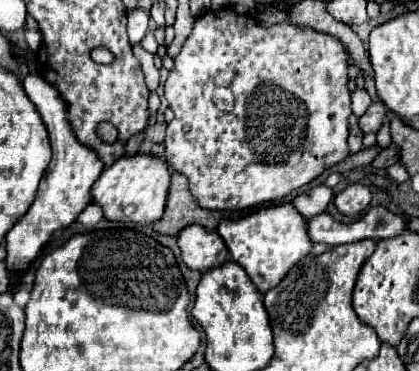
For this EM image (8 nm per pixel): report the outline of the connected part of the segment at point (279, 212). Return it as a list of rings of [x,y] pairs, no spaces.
[[[292,203],[264,207],[236,221],[220,221],[216,233],[224,239],[230,251],[230,259],[244,267],[260,293],[276,287],[290,271],[290,267],[306,257],[312,249],[312,241],[306,233],[306,219],[292,207]]]

